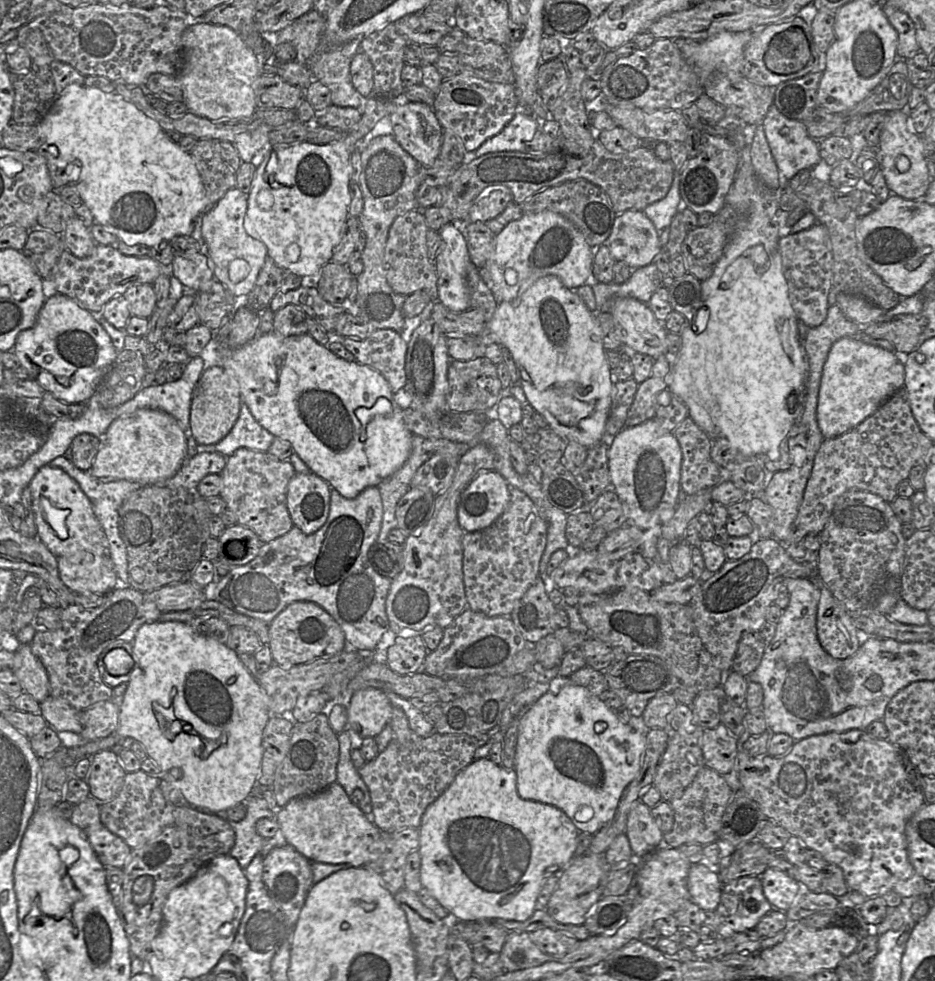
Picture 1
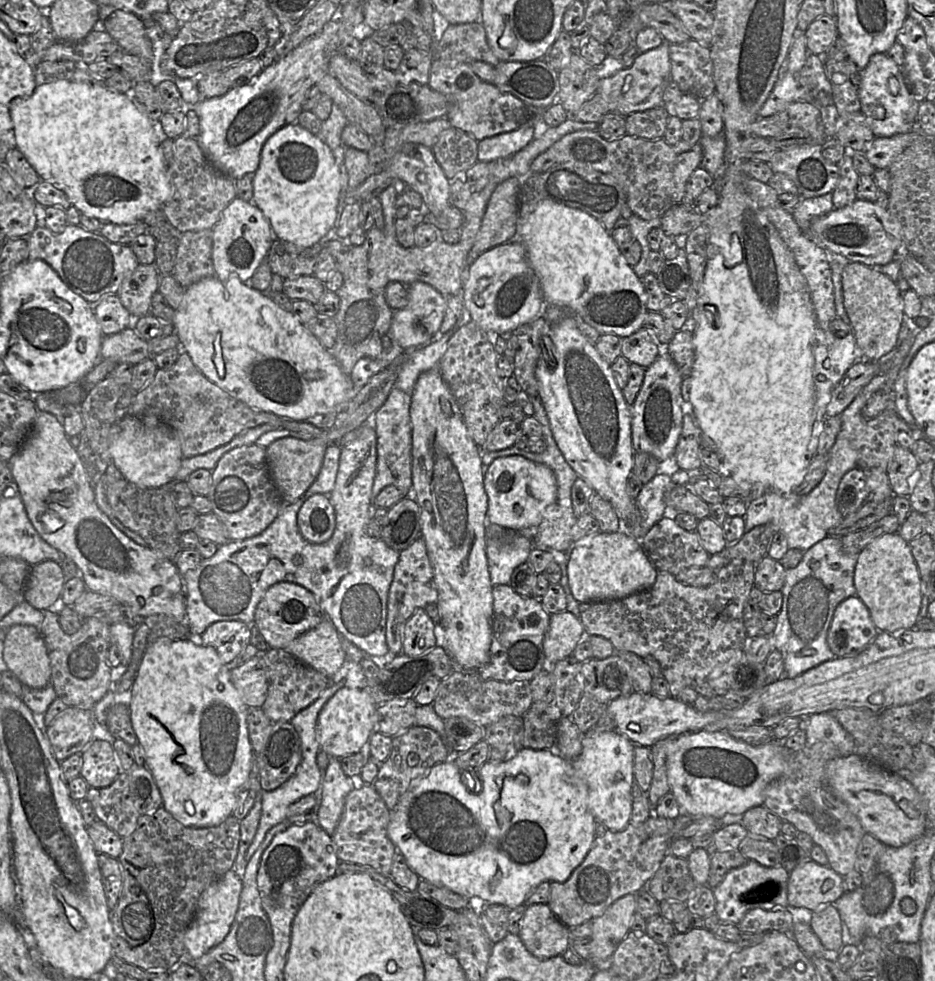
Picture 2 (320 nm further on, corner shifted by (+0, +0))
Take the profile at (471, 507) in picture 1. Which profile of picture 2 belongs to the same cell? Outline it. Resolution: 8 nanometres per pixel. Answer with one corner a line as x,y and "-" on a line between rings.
519,455
496,458
484,473
484,489
488,496
487,526
497,525
515,531
534,531
541,523
545,509
557,497
553,471

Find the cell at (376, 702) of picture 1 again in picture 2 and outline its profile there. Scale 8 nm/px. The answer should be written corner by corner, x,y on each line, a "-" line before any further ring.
344,686
322,707
317,718
316,738
320,750
331,758
342,758
360,752
362,746
376,732
377,705
363,690

